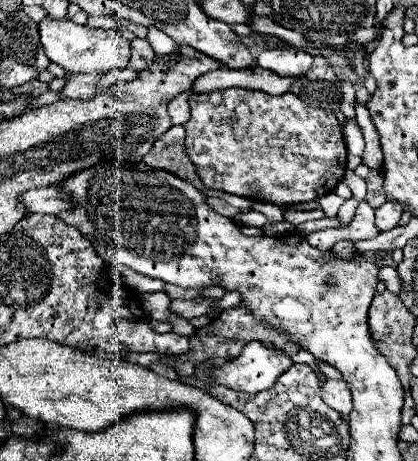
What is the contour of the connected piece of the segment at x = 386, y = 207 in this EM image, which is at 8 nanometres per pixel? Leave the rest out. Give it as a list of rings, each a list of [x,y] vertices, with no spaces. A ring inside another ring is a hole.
[[[385,201],[377,211],[375,211],[375,223],[381,231],[389,231],[393,227],[399,225],[401,219],[401,203],[393,203],[393,201]]]

